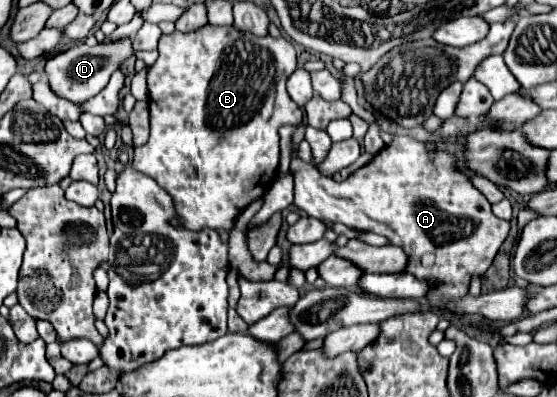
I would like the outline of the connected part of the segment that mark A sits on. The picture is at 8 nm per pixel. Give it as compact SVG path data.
M304 125L298 127L294 135L294 155L292 155L292 169L294 169L294 205L310 217L316 217L324 223L338 221L356 231L370 231L384 235L388 243L402 247L408 255L408 263L404 273L414 275L420 281L434 283L434 289L428 291L426 301L432 309L440 311L446 309L446 301L460 299L468 295L468 285L474 275L482 277L490 267L494 255L498 253L500 245L504 243L510 223L502 221L492 215L488 199L468 181L464 173L456 167L456 157L450 153L438 151L436 159L430 161L422 141L412 137L394 137L394 141L384 147L370 163L354 171L348 179L336 181L332 177L322 175L316 167L296 159L298 143L304 139Z

